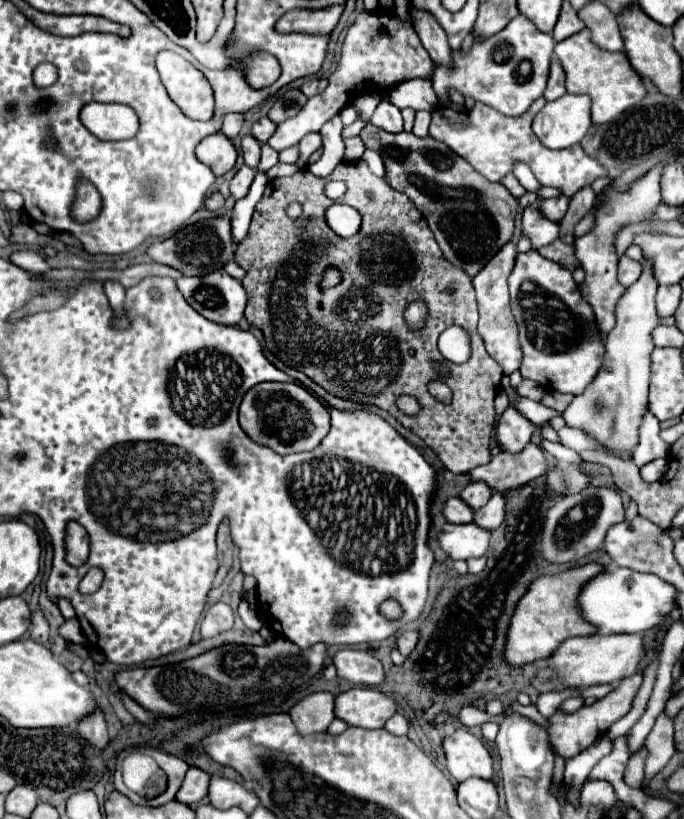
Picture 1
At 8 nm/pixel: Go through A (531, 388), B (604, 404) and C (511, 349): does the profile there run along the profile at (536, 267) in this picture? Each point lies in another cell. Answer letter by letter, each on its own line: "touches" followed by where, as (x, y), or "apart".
A: touches (536, 382)
B: touches (598, 370)
C: touches (513, 315)

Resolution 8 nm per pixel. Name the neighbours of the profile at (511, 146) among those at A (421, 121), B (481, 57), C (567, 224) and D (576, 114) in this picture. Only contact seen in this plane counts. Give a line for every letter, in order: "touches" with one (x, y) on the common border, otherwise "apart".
A: touches (429, 122)
B: touches (504, 114)
C: touches (580, 189)
D: touches (540, 140)

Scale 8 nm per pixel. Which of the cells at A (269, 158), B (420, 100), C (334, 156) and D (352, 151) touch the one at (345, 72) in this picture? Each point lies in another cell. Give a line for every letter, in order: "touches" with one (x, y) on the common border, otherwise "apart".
A: touches (272, 148)
B: touches (409, 79)
C: touches (329, 121)
D: apart

